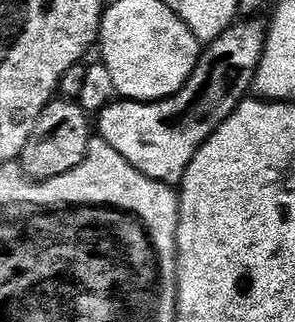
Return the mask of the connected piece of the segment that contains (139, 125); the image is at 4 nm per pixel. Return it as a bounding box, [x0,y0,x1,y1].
[98,18,268,185]

